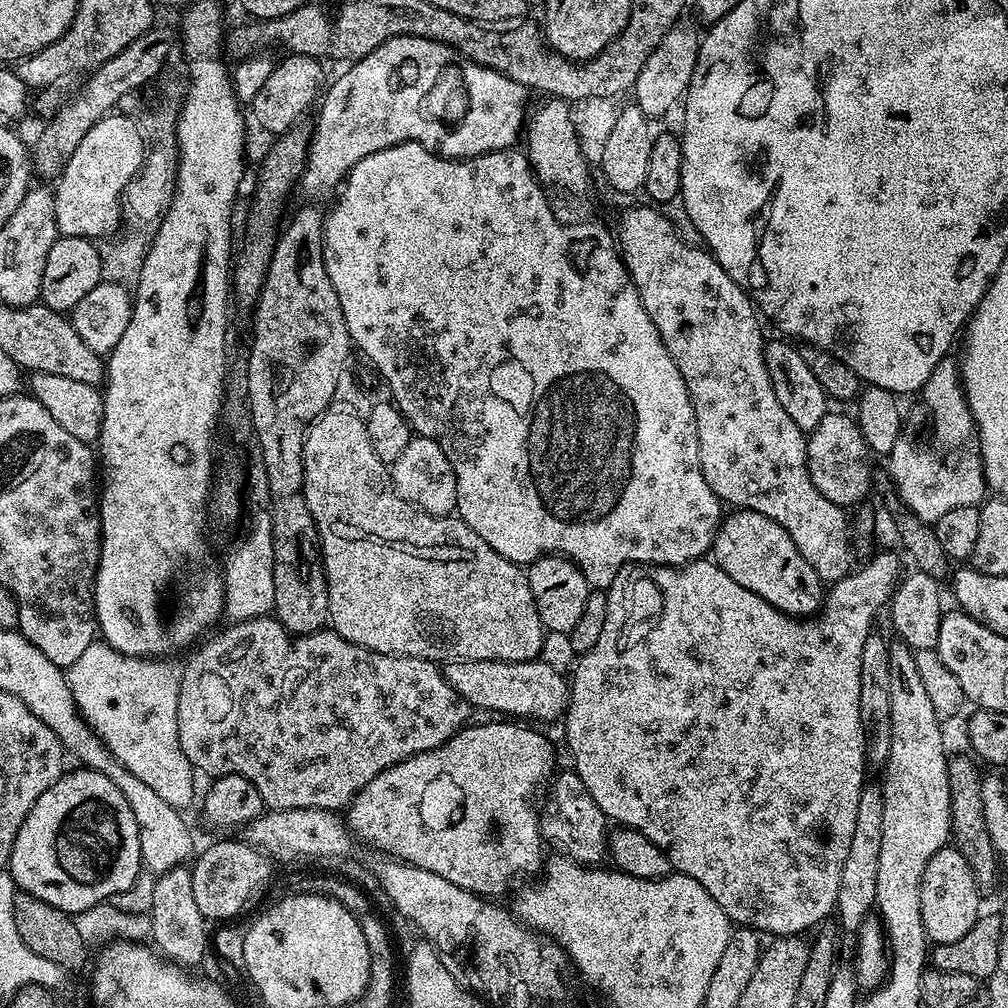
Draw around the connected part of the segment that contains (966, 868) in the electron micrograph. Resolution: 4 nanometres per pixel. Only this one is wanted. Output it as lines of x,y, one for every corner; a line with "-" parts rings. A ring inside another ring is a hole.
945,846
926,862
920,883
920,901
924,934
933,945
958,942
958,938
962,938
962,934
980,919
982,897
974,882
974,870
970,870
970,862
962,858
955,846

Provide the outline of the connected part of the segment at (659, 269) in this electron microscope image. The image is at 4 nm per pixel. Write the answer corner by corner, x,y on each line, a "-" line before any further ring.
656,206
648,207
652,208
625,207
623,209
625,212
620,216
620,229
616,228
614,235
618,241
620,254
624,258
626,270
630,274
630,278
634,282
638,294
642,298
642,306
646,306
646,314
650,314
650,318
658,330
658,334
670,354
670,358
674,358
674,362
686,382
686,390
690,394
690,402
694,406
694,414
696,415
698,446
700,447
700,465
702,466
702,474
706,478
710,490
714,490
714,494
718,498
723,498
725,501
728,499
729,502
732,503
731,507
733,509
766,514
766,518
778,522
778,526
782,526
782,530
786,530
786,534
790,534
794,546
798,546
798,554
802,554
802,558
806,558
806,562
810,562
810,566
814,566
814,570
820,580
835,582
842,579
843,576
847,576
854,568
854,564
852,564
853,537
850,535
850,516
848,516
849,513
845,511
845,509
839,508
834,502
830,502
830,498
825,498
823,494
818,491
818,486
814,486
814,482
810,482
810,470
806,462
806,446
808,445
806,434
794,422
794,418
790,418
790,414
786,414
786,410
782,410
782,402
778,402
778,394
774,394
774,390
772,389
770,374
766,370
766,362
764,361
766,336
760,333
761,317
758,315
756,305
752,303
752,300
747,292
744,291
744,288
738,286
738,282
734,282
734,278
730,278
730,274
726,274
726,270
722,270
722,266
712,257
711,252
705,250
703,247
697,246
697,248
695,248
694,245
687,244
684,240
679,240
679,238
672,233
671,222
660,213
663,211

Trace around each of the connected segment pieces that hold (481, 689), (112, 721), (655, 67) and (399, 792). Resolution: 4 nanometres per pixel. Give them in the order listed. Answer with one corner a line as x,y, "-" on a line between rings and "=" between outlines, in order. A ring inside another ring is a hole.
544,658
535,660
450,660
442,668
446,682
473,709
486,708
490,712
501,712
504,718
524,718
529,716
532,720
559,721
565,715
570,699
570,684
552,664
547,664
=
93,642
86,646
82,658
74,662
74,666
66,669
68,685
76,703
89,728
96,737
110,750
112,757
119,764
140,778
163,798
170,806
183,809
184,804
192,800
192,763
182,754
182,746
178,742
178,690
180,689
180,672
174,665
168,664
164,658
145,658
142,656
127,656
115,652
110,645
103,642
=
678,22
658,42
654,54
646,58
646,66
642,66
642,74
638,74
634,85
636,92
635,107
642,110
642,114
649,118
664,116
672,107
681,103
682,97
690,86
690,78
694,74
694,66
698,62
700,53
701,29
692,24
=
500,723
504,724
465,726
442,746
414,754
382,770
348,805
348,831
357,841
365,840
370,847
388,852
384,854
397,861
434,870
446,882
454,882
454,886
485,898
500,898
496,896
513,887
515,876
539,873
546,844
540,835
541,817
537,809
536,812
532,809
532,795
544,779
547,781
553,775
557,767
555,750
547,735
523,728
520,725
523,723

